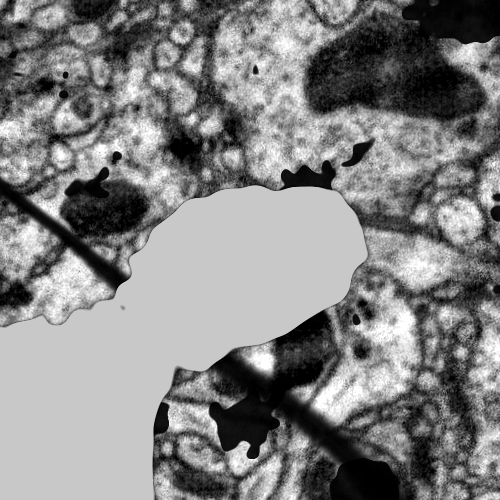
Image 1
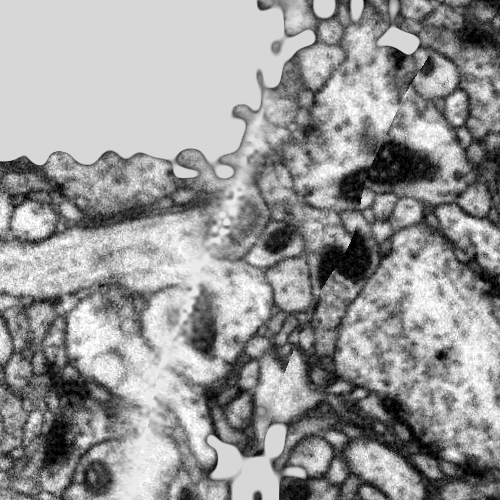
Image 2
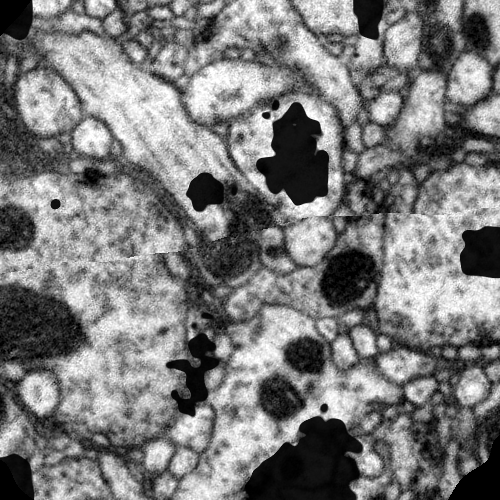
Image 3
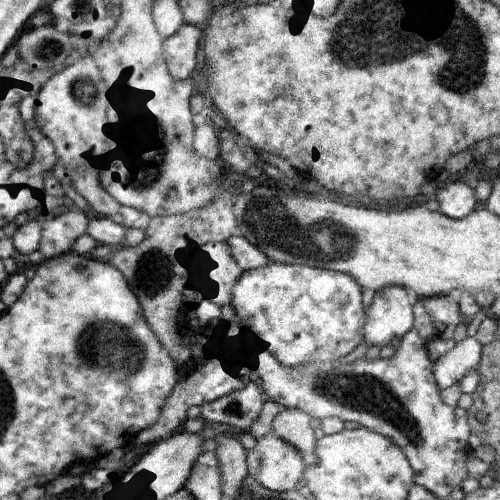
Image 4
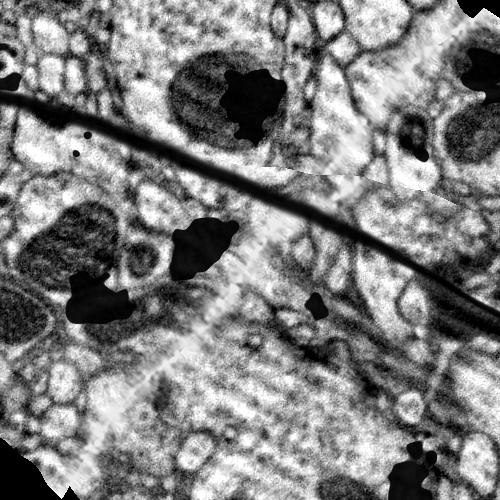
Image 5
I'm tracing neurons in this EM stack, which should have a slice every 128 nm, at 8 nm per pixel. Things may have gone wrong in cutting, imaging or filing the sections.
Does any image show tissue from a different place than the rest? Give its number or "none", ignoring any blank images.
none

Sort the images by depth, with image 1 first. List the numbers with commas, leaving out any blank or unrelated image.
1, 2, 3, 4, 5

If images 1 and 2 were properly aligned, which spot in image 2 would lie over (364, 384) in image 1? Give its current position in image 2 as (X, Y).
(121, 373)

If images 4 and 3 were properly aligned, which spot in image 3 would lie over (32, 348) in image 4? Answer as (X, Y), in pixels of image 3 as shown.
(491, 294)

